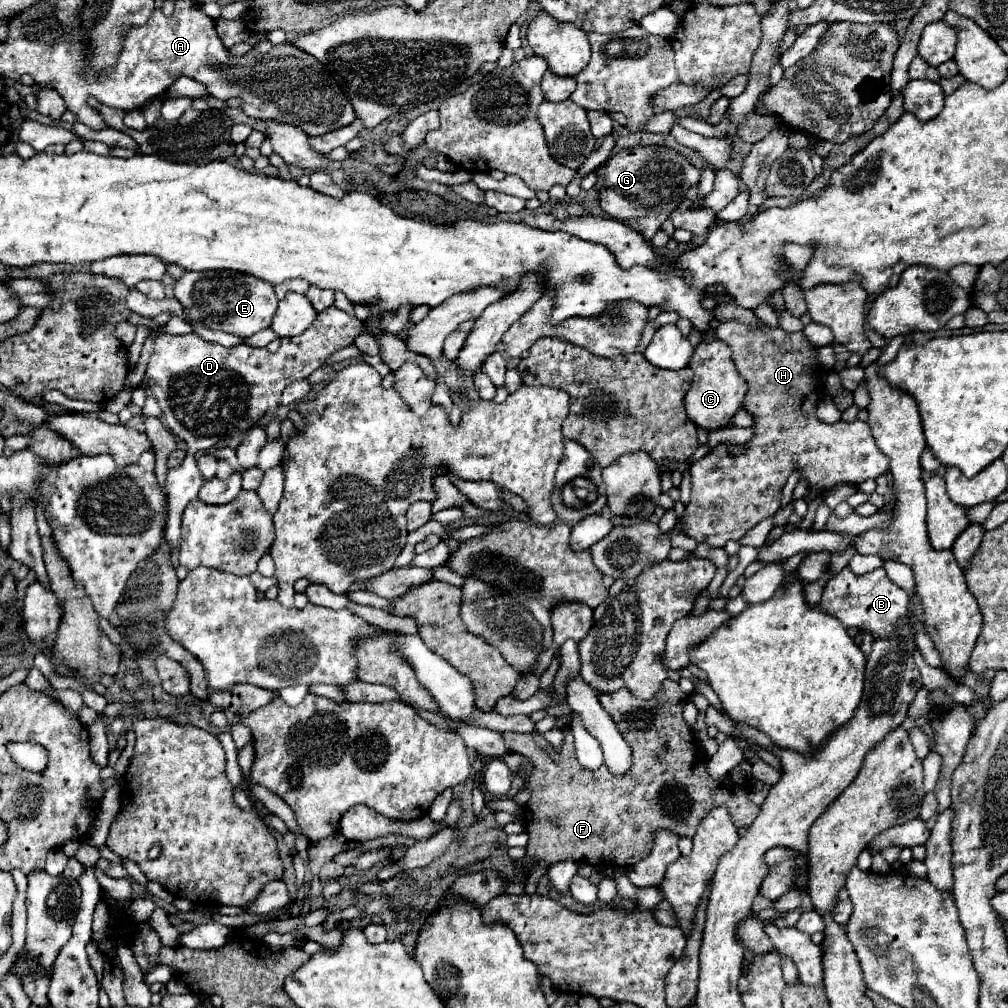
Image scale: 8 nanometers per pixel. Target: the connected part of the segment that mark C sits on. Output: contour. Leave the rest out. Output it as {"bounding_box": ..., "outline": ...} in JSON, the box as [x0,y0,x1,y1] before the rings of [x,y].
{"bounding_box":[684,338,748,432],"outline":[[[718,338],[712,342],[700,342],[700,346],[692,354],[690,368],[694,370],[694,380],[684,398],[690,420],[698,428],[704,428],[710,432],[730,426],[732,416],[742,408],[748,386],[732,362],[732,352],[730,352],[728,344],[724,344]]]}

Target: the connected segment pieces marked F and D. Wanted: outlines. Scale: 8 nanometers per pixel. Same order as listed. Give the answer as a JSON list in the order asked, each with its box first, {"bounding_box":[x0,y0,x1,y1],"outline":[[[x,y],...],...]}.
[{"bounding_box":[502,680,760,870],"outline":[[[666,680],[660,694],[652,700],[640,700],[626,688],[614,694],[600,694],[602,708],[614,716],[616,724],[622,722],[620,732],[632,748],[632,768],[624,776],[612,776],[604,766],[598,770],[582,768],[576,760],[570,726],[562,730],[564,742],[558,748],[560,762],[554,762],[550,754],[534,742],[532,734],[502,734],[510,754],[522,754],[534,764],[534,772],[524,785],[524,789],[531,792],[523,821],[530,834],[526,846],[528,856],[520,860],[526,870],[532,862],[540,860],[548,864],[572,860],[578,864],[588,862],[596,868],[630,868],[648,856],[660,828],[692,838],[706,812],[716,806],[730,810],[736,828],[748,828],[756,820],[760,806],[748,798],[744,786],[732,782],[728,774],[722,778],[708,774],[708,758],[696,746],[696,736],[682,716],[686,702],[688,694],[672,680]]]},{"bounding_box":[142,306,362,454],"outline":[[[332,306],[320,312],[312,326],[300,336],[282,338],[282,346],[274,354],[248,344],[224,348],[194,334],[160,334],[154,340],[154,352],[148,360],[142,384],[150,386],[170,432],[186,442],[188,452],[196,454],[198,450],[218,446],[226,438],[244,436],[248,432],[248,418],[256,424],[274,416],[282,390],[296,380],[308,378],[332,352],[350,346],[362,332],[362,326],[358,318]]]}]

